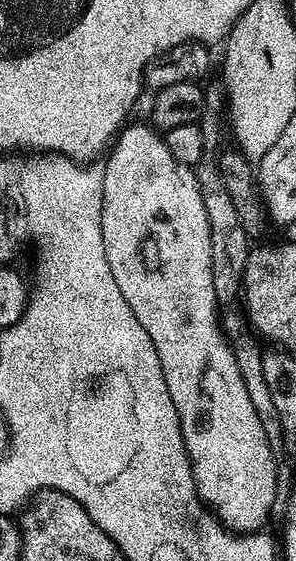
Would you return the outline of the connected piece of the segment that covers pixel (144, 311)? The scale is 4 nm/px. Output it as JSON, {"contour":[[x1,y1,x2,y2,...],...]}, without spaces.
{"contour":[[137,123,134,127,126,126,114,138,108,148,109,160,103,163,103,249,107,253,107,265,111,265,111,277,115,277,115,285,119,285,119,293,131,305,131,313,135,313,135,321,147,329,151,341,155,345,155,353,159,353,159,365,163,369,163,381,167,381,167,389,171,393,171,401,175,405,175,413,179,413,179,425,183,433,183,445,189,454,191,469,197,486,197,496,204,501,206,507,217,517,218,523,238,533,257,533,269,519,273,506,278,502,275,497,277,484,278,460,271,453,271,445,267,445,267,433,263,433,263,425,259,421,259,413,255,413,255,405,251,405,251,397,247,397,247,385,243,385,243,377,239,377,239,365,235,365,233,348,230,347,219,322,219,308,215,297,215,285,211,281,211,229,207,229,207,209,203,209,203,197,199,194,197,172,192,167,183,165,171,157,171,149,167,149,164,138,152,126]]}

